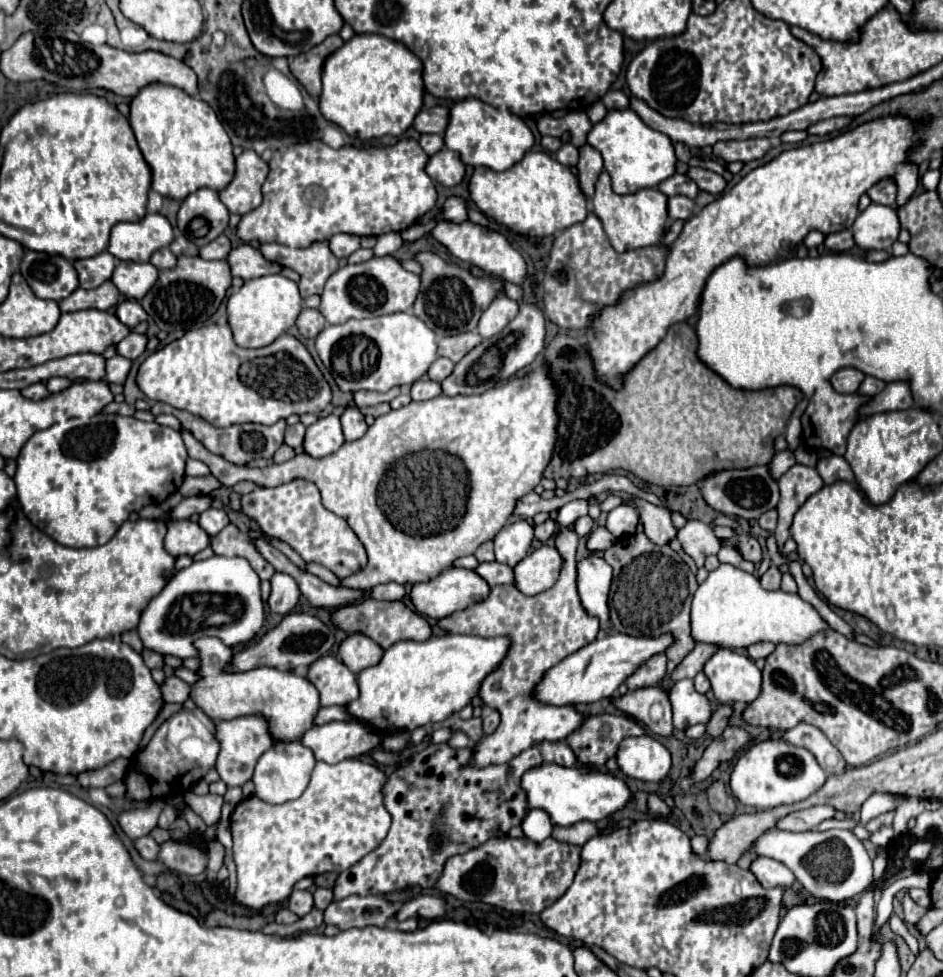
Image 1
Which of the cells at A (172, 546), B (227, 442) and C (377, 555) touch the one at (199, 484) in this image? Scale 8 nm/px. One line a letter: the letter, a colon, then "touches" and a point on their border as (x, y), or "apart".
A: apart
B: apart
C: touches (217, 478)

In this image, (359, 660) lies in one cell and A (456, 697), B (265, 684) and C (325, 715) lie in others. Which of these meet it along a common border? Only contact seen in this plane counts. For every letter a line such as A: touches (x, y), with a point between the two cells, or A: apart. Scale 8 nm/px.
A: touches (372, 665)
B: apart
C: apart

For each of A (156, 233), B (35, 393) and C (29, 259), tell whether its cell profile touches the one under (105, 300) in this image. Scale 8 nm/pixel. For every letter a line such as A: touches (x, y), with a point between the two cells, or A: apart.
A: apart
B: apart
C: touches (68, 294)

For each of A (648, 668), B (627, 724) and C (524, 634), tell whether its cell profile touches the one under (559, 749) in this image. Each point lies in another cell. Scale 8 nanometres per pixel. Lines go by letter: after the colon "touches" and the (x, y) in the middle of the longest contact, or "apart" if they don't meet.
A: apart
B: touches (572, 750)
C: touches (552, 740)

